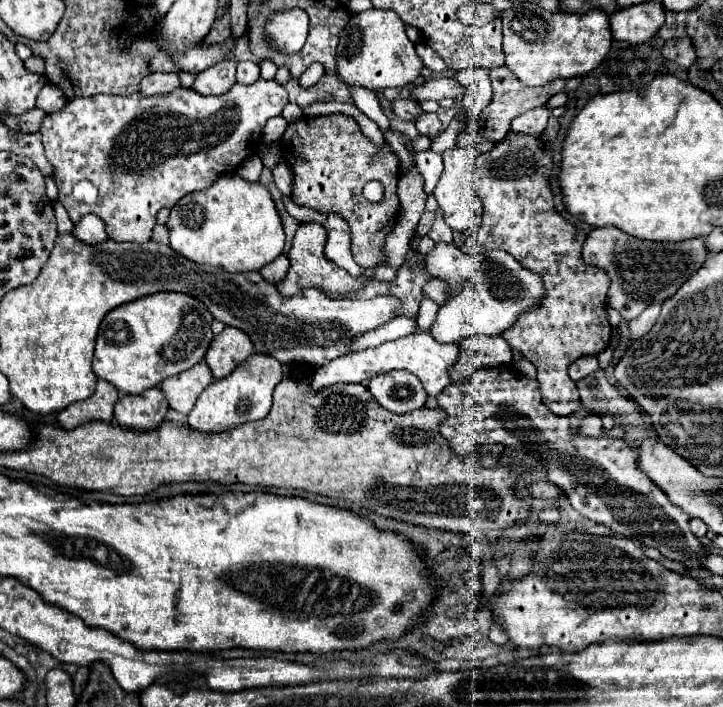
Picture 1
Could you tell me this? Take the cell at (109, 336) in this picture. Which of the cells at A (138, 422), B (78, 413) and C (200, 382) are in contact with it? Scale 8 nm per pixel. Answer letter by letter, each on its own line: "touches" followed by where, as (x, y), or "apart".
A: touches (140, 393)
B: touches (110, 383)
C: touches (180, 373)

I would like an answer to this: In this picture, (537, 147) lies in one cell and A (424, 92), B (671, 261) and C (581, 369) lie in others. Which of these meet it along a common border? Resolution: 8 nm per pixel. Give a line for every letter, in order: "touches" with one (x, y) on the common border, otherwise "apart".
A: apart
B: touches (596, 266)
C: touches (575, 359)

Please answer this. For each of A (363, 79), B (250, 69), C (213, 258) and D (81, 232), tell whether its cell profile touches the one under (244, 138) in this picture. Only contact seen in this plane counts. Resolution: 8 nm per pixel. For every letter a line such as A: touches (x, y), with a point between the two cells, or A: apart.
A: apart
B: touches (248, 83)
C: touches (201, 189)
D: touches (99, 219)

